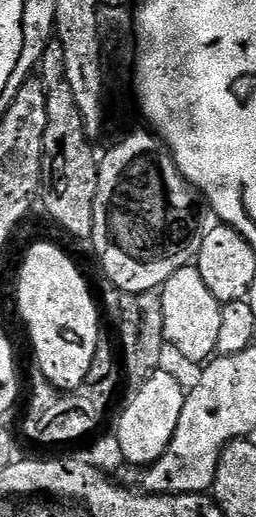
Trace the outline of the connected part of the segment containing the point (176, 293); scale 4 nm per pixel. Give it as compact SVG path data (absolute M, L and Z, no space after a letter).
M196 265L179 268L179 272L166 280L159 291L163 304L163 332L166 343L174 346L189 362L204 364L217 354L219 327L223 324L221 308L223 303L211 296L203 276L199 276Z

